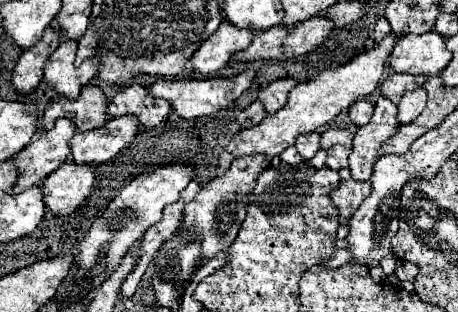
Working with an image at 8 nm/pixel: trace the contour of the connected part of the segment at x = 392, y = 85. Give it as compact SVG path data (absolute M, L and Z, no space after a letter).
M392 73L382 85L380 85L380 93L384 97L388 97L392 103L398 103L404 91L416 89L420 85L424 85L426 75L404 75L404 73Z

